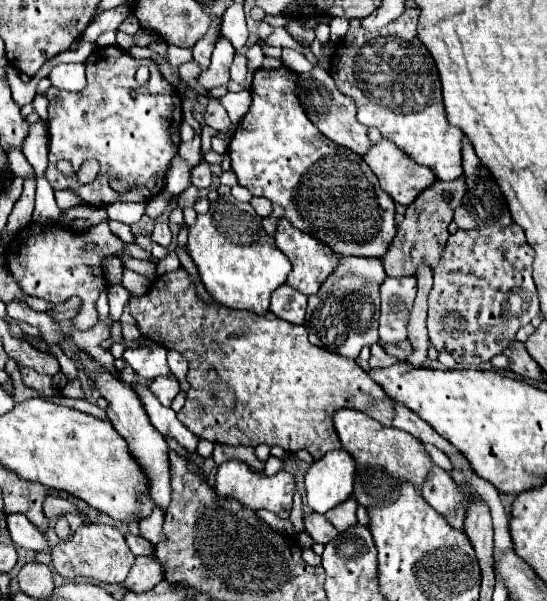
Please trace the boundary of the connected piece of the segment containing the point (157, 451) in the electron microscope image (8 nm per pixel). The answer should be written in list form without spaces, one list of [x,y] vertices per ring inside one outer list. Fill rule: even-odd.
[[[86,353],[82,355],[82,361],[84,361],[84,367],[86,367],[86,373],[96,381],[96,387],[100,389],[102,397],[108,401],[106,413],[110,417],[112,427],[126,439],[130,455],[138,461],[138,465],[142,467],[142,471],[146,475],[150,497],[156,501],[158,507],[162,507],[166,511],[168,505],[170,505],[170,501],[172,501],[172,489],[170,489],[170,473],[168,473],[168,445],[166,445],[164,437],[150,423],[150,419],[144,413],[144,407],[140,403],[138,395],[132,391],[130,385],[126,385],[122,379],[110,375],[100,363],[96,363]]]

